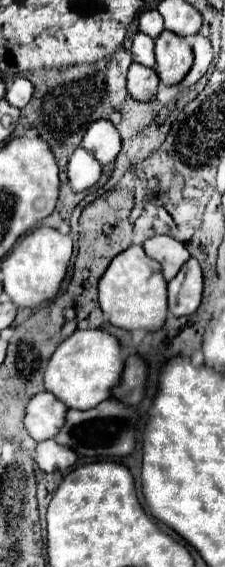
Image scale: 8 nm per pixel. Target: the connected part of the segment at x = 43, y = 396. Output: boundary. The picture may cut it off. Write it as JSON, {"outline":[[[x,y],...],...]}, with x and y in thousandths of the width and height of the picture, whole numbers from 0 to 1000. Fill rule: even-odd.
{"outline":[[[196,690],[151,697],[124,707],[107,750],[133,760],[133,771],[160,778],[240,774],[293,746],[302,718],[249,704],[231,693]]]}

